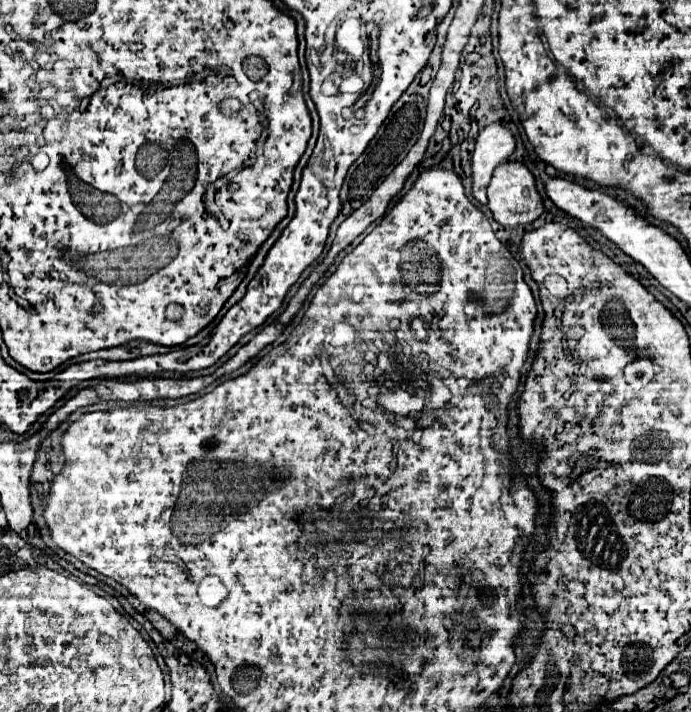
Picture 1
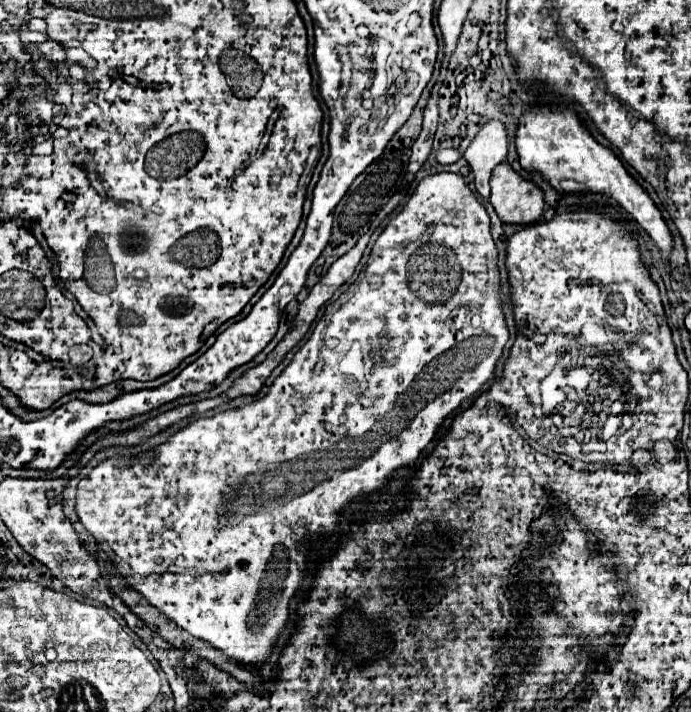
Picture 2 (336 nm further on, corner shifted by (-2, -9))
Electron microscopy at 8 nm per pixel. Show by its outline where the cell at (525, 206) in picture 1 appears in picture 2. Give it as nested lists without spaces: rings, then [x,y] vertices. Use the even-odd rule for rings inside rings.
[[[500,163],[490,179],[490,203],[504,223],[532,225],[544,213],[542,191],[522,179],[508,163]]]

